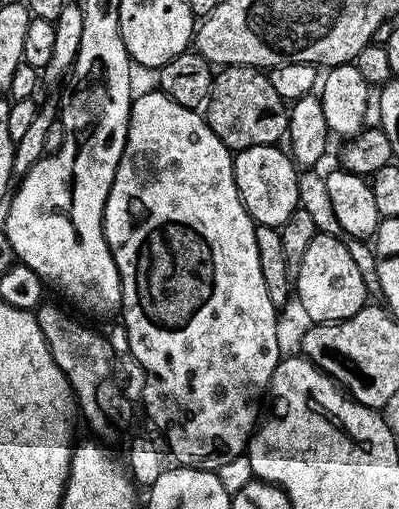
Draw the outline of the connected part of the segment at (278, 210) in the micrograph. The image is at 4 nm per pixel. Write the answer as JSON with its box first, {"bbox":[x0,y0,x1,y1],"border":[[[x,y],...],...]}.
{"bbox":[234,144,300,227],"border":[[[277,144],[248,147],[234,153],[234,178],[238,194],[255,226],[280,227],[299,208],[298,172],[300,169],[293,156]]]}

